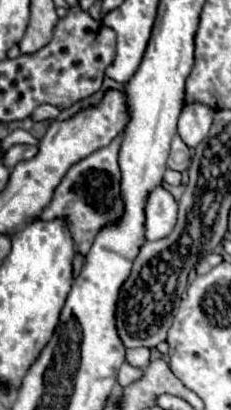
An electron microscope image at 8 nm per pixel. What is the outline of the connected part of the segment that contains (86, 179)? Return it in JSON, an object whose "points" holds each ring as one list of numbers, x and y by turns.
{"points":[[117,137,111,145,91,153,89,157,81,159,79,163,75,163,65,177,61,179,61,183,57,185,51,203,43,209,43,213,39,215,39,219,63,219,69,225,75,249,81,257,87,255,87,251,91,249,91,243,95,241,95,235,111,225,117,223,123,213,125,213,125,203,121,197,121,171,119,171,119,149,121,149,121,139]]}

